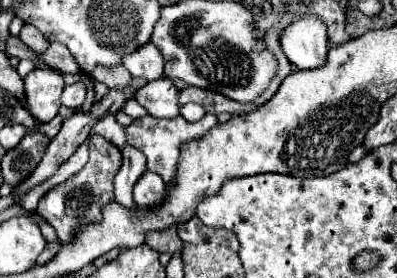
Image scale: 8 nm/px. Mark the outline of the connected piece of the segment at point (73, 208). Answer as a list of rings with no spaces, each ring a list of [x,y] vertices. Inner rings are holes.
[[[94,136],[90,140],[90,160],[88,164],[68,178],[66,182],[52,188],[38,204],[38,214],[46,218],[48,224],[54,226],[62,244],[74,240],[78,226],[88,226],[102,220],[102,208],[114,202],[114,176],[122,168],[122,152],[112,142],[104,140],[102,136]]]

